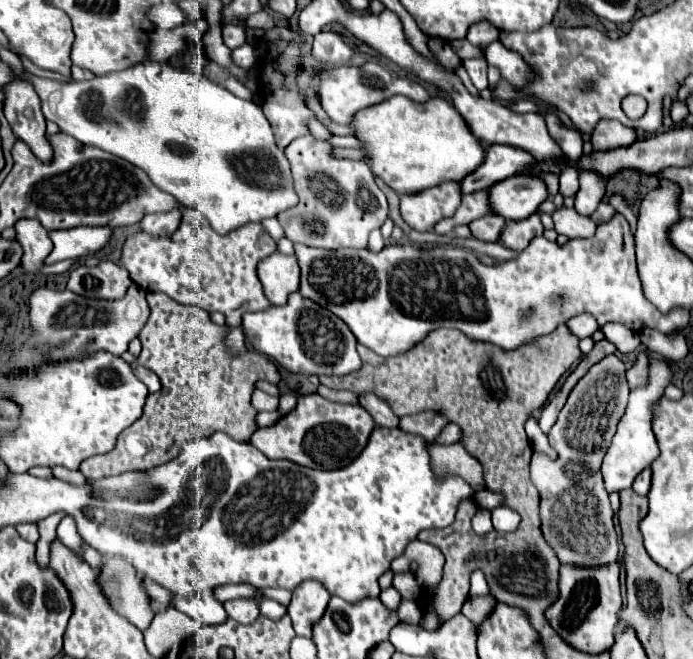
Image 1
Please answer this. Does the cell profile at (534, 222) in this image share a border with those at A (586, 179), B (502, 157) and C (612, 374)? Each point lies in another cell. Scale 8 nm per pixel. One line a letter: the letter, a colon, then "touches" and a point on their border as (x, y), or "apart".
A: apart
B: apart
C: apart

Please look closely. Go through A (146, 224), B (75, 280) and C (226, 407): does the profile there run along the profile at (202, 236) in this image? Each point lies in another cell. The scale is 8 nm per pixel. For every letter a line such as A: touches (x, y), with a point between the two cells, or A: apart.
A: touches (167, 234)
B: touches (126, 270)
C: touches (171, 298)

